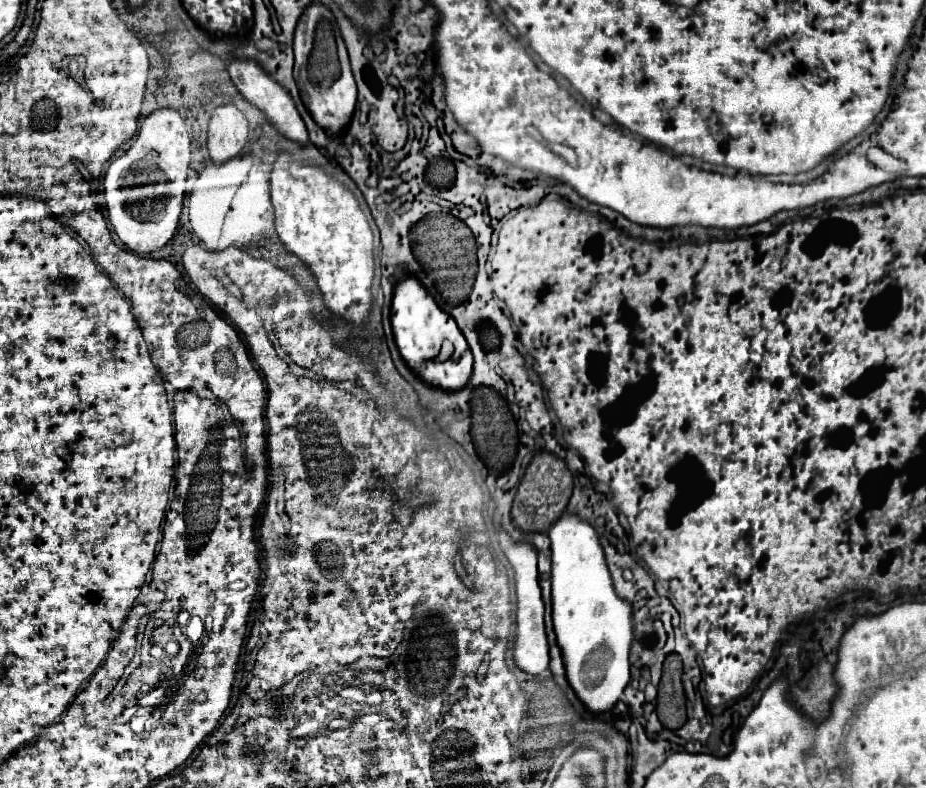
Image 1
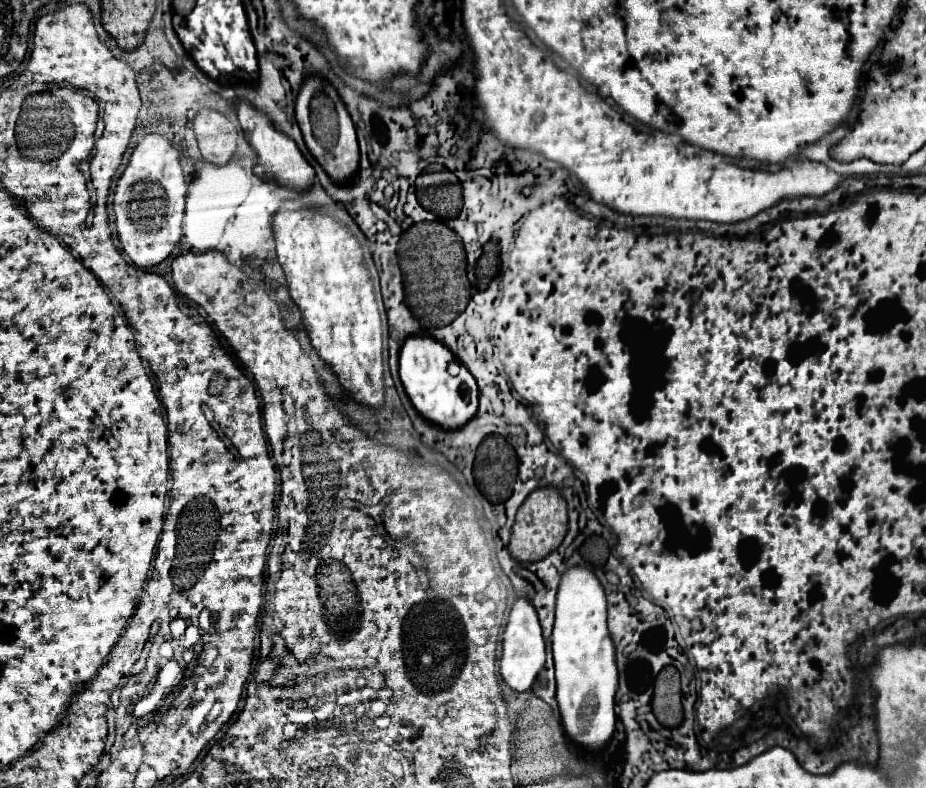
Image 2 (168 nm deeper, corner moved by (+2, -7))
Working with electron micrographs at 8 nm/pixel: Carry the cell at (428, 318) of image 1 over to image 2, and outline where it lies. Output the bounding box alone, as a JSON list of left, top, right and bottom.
[399,335,477,429]

